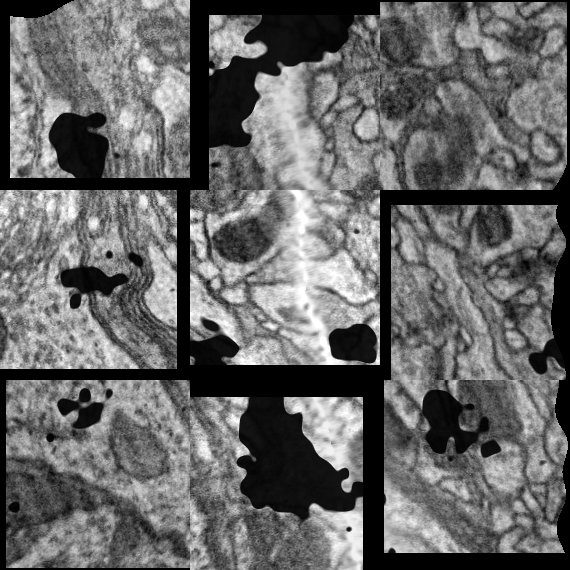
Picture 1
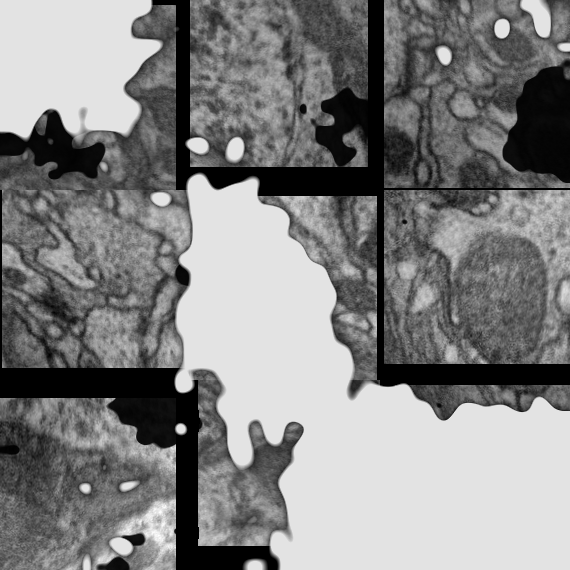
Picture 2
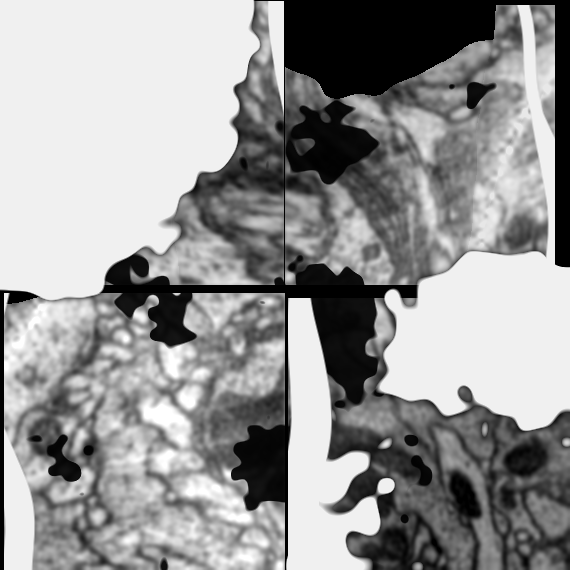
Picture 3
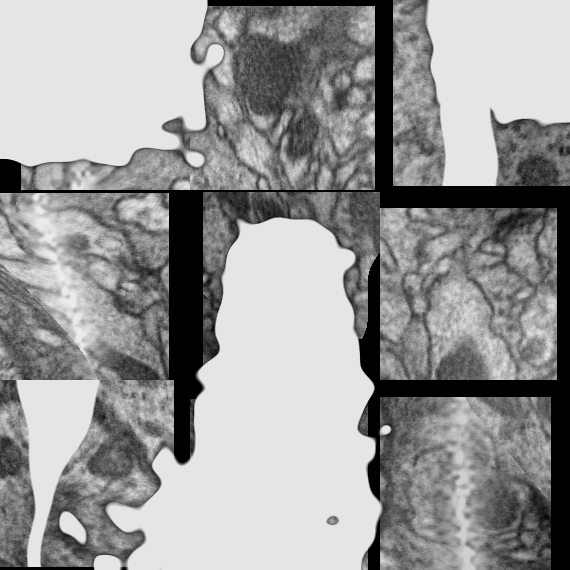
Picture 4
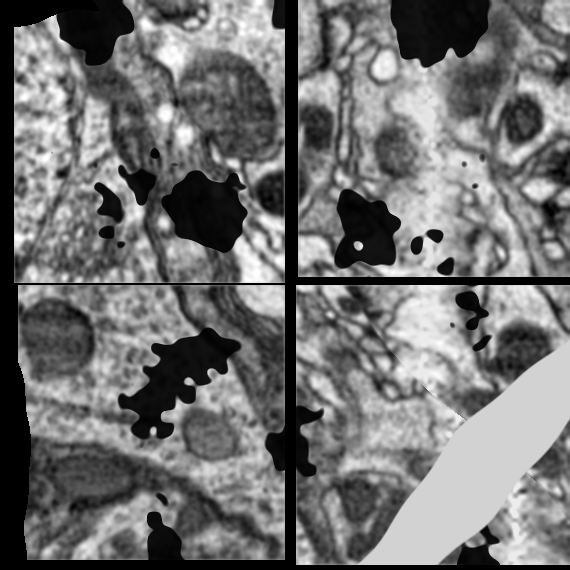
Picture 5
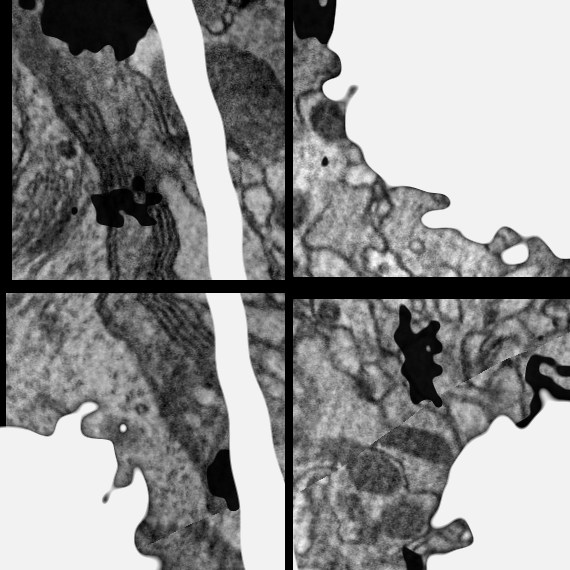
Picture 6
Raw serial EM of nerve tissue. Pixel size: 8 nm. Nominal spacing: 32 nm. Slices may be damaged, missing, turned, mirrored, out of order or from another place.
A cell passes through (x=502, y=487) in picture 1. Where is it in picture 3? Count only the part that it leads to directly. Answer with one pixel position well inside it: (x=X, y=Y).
(x=557, y=521)

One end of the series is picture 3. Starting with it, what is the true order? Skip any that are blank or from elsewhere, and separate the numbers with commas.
3, 6, 4, 2, 5, 1

